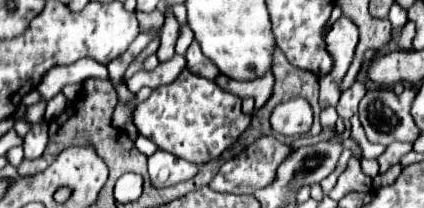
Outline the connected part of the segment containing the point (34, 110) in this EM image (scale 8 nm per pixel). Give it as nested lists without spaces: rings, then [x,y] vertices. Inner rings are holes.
[[[40,98],[38,104],[28,106],[28,120],[32,120],[32,122],[40,122],[40,120],[44,118],[44,110],[46,110],[46,100]]]

